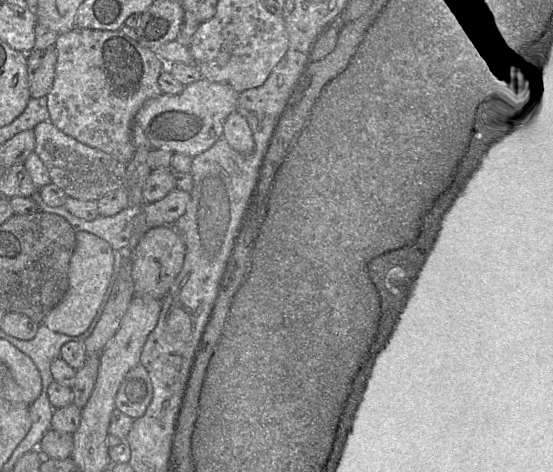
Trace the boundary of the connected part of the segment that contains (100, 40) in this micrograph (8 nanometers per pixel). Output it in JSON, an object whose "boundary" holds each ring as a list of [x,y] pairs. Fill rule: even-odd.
{"boundary":[[[75,26],[69,32],[59,34],[54,47],[57,62],[54,82],[47,95],[49,121],[79,142],[127,164],[135,152],[132,140],[134,118],[147,100],[162,94],[158,79],[167,69],[167,64],[153,50],[142,46],[120,30],[94,30]]]}

